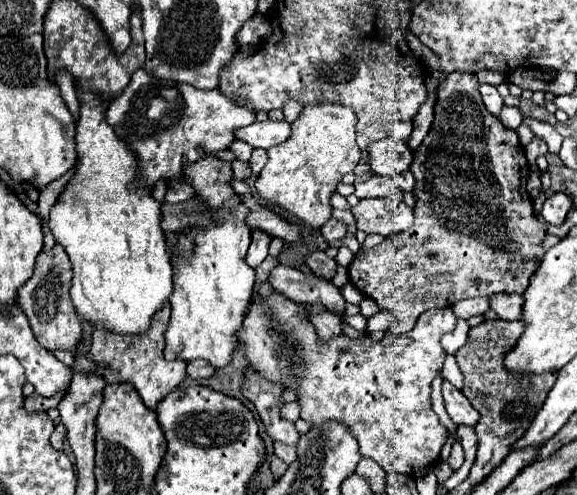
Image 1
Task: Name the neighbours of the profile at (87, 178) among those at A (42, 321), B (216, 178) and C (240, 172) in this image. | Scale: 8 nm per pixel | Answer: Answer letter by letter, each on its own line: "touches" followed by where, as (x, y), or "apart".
A: touches (71, 280)
B: touches (172, 280)
C: apart

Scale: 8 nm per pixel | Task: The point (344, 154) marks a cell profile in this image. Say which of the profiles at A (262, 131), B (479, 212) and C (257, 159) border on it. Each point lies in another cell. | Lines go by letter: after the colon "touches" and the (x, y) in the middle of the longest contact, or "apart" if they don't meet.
A: touches (283, 141)
B: apart
C: touches (265, 163)

